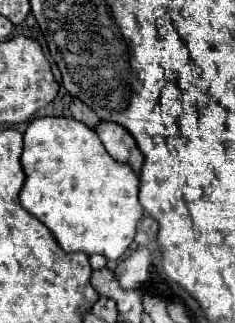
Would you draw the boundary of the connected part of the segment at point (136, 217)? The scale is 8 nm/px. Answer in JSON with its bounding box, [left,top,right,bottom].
[21,117,145,259]

